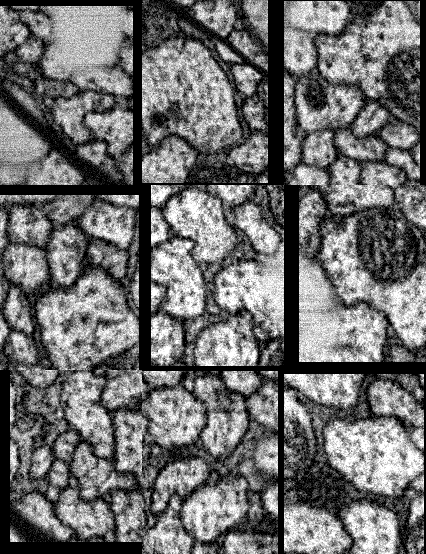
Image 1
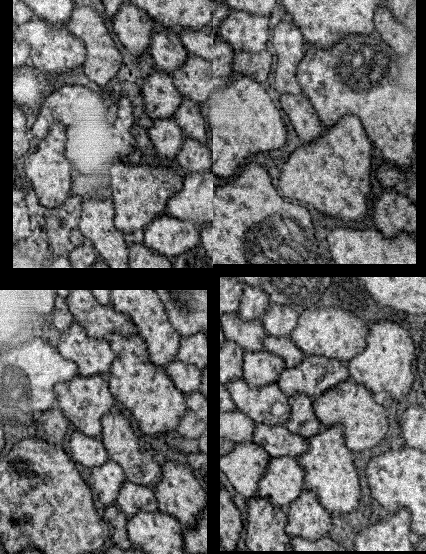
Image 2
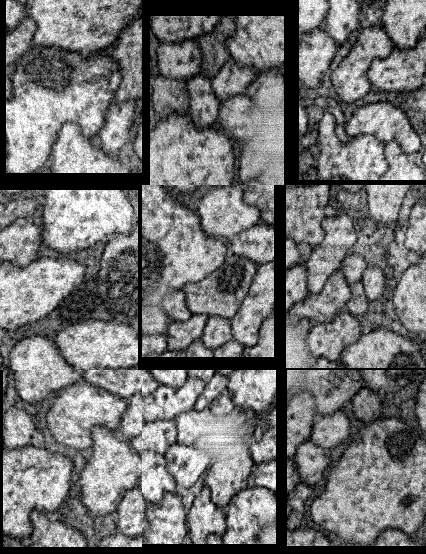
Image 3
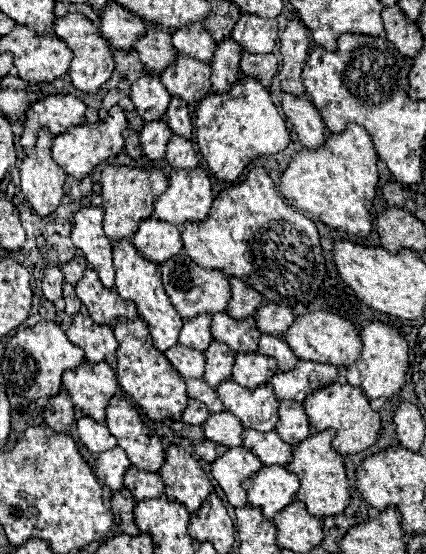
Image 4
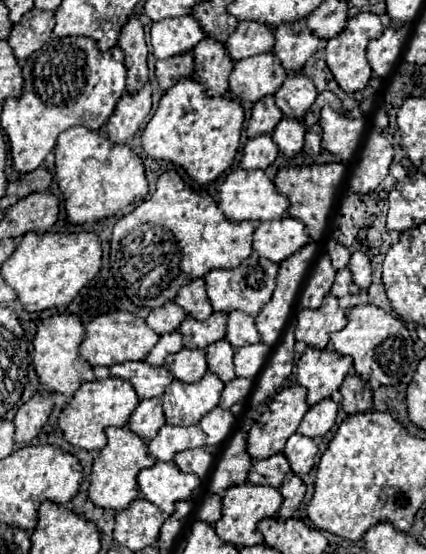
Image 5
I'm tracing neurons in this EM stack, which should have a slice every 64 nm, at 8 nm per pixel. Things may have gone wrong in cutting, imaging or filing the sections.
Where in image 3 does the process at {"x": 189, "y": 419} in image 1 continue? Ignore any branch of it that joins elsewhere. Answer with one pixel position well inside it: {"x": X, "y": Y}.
{"x": 403, "y": 72}

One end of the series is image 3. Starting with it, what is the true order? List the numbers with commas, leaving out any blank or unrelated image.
3, 2, 4, 5, 1

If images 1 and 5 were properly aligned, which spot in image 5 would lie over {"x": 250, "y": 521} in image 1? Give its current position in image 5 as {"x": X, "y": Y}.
{"x": 318, "y": 145}

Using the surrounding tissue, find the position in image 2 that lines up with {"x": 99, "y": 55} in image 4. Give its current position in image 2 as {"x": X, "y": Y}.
{"x": 110, "y": 43}

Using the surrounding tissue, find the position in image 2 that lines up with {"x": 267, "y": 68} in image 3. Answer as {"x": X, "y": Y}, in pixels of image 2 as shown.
{"x": 172, "y": 37}

